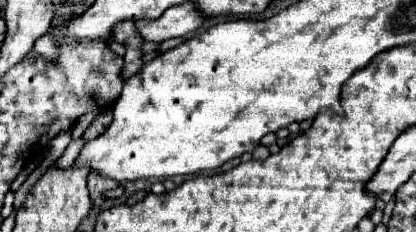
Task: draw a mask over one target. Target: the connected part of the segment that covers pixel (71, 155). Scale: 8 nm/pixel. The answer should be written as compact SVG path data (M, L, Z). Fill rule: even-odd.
M80 138L77 141L71 141L66 151L56 161L56 164L63 169L70 167L76 160L77 156L79 155L79 152L81 151L81 148L83 148L84 145L85 140L83 140L83 138Z

